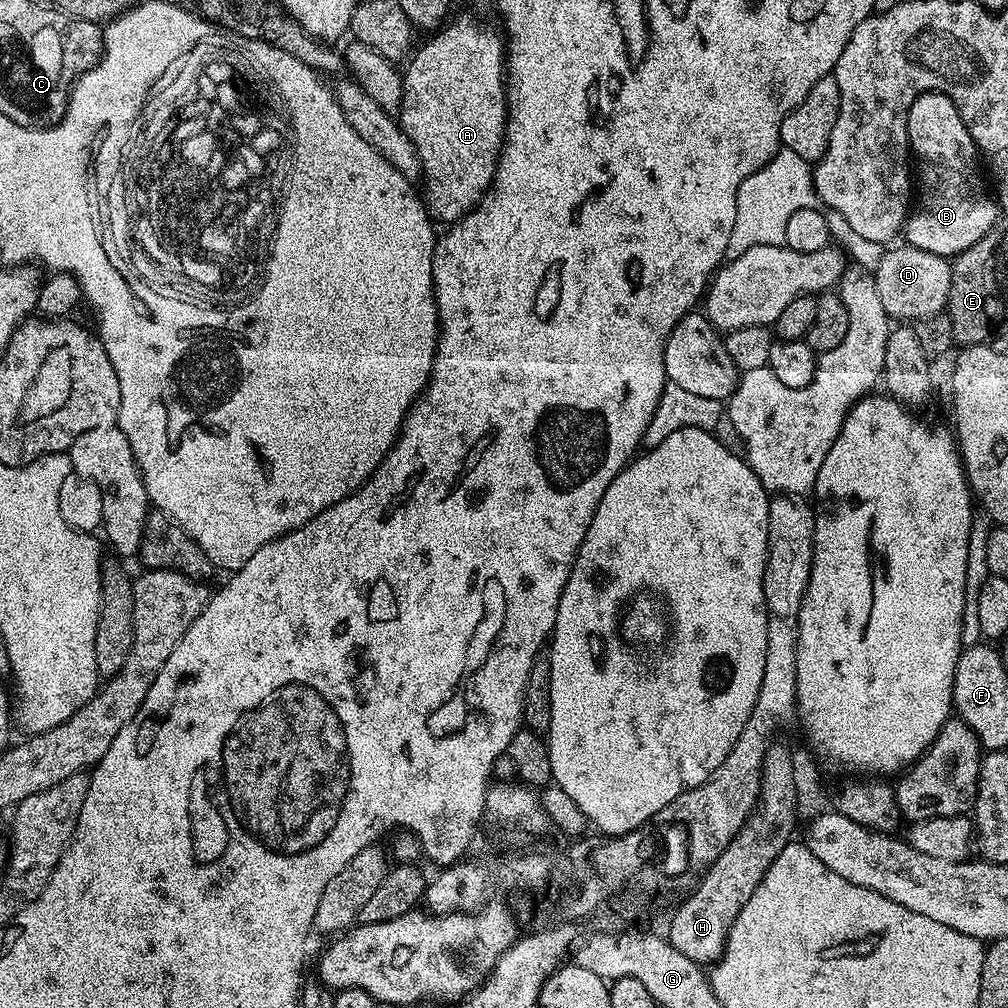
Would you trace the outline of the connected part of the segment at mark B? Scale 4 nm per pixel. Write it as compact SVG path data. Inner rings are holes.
M927 92L922 94L918 98L914 98L914 102L910 106L908 111L908 147L910 149L911 155L920 163L920 172L918 168L918 200L920 196L920 209L913 211L909 215L903 229L902 236L907 243L912 244L918 250L928 250L930 254L938 254L945 258L954 258L962 250L966 250L970 246L974 246L974 242L978 242L978 238L982 238L989 230L996 225L997 220L1000 219L1002 212L998 207L997 201L995 199L989 198L989 200L979 200L978 197L972 193L972 188L968 183L972 180L972 175L976 172L976 160L978 164L978 153L976 151L976 144L970 138L970 134L966 130L966 126L962 122L962 118L958 114L958 110L954 106L954 102L946 94L941 92Z

